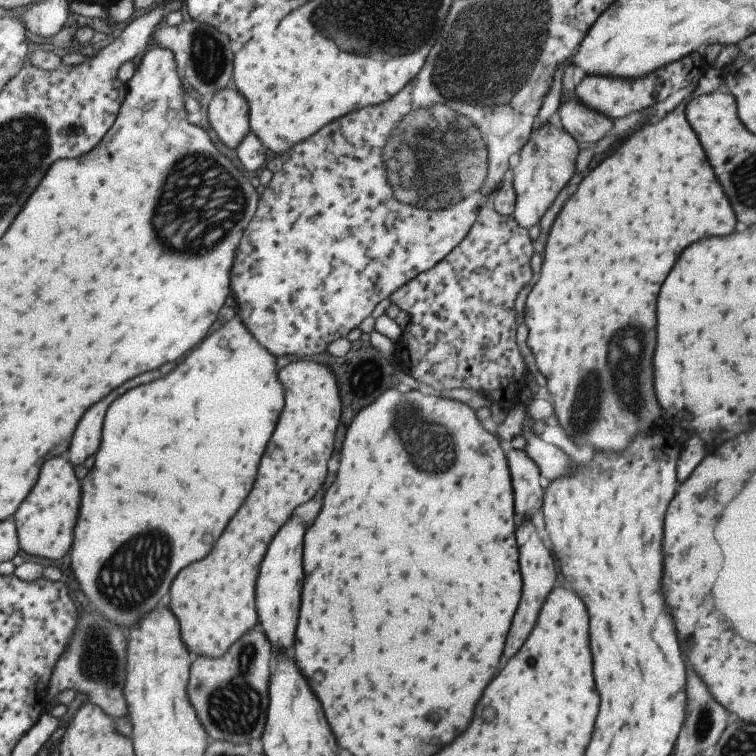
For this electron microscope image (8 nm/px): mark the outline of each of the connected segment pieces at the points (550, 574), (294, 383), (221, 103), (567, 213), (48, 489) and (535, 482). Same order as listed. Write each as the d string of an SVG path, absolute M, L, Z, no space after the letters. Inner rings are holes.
M525 522L521 528L515 530L515 540L517 540L517 550L519 550L519 570L521 570L523 590L521 590L519 608L517 608L517 612L513 616L513 622L511 622L507 640L505 640L505 648L503 648L503 656L505 658L513 656L521 648L521 644L525 642L526 636L531 632L531 628L535 624L537 612L539 612L539 608L541 608L545 597L551 592L553 582L557 578L555 566L553 566L553 558L551 558L549 550L541 544L535 528L529 522Z
M296 360L286 364L277 371L277 380L283 386L285 392L284 403L279 413L271 438L267 441L265 452L259 460L257 478L253 482L253 488L241 508L235 512L233 520L227 524L223 534L219 536L213 550L205 556L205 560L199 560L195 564L185 566L181 570L169 588L169 610L179 622L179 636L185 648L197 656L217 658L223 656L225 650L249 628L257 624L257 612L255 612L255 576L259 562L265 554L267 544L271 542L277 528L289 518L295 506L299 506L303 500L311 498L317 488L323 484L325 472L327 472L327 460L333 452L333 440L335 440L335 428L339 424L339 394L337 394L336 382L329 370L321 366L319 362L309 360Z
M225 86L215 92L207 105L207 122L219 142L235 150L245 134L249 134L248 106L245 98Z
M709 66L700 74L693 92L673 112L655 124L639 128L613 154L583 176L549 230L541 276L526 296L521 322L527 326L526 345L533 352L537 370L546 380L544 396L553 405L557 424L576 447L589 444L595 452L623 452L633 436L645 434L647 428L659 420L661 410L653 394L651 370L655 346L655 298L659 286L683 248L703 238L727 236L737 222L705 160L697 136L683 118L683 106L689 100L710 93L721 83L722 70ZM611 332L619 336L623 332L631 340L611 340Z
M61 456L45 460L39 468L37 482L31 488L29 496L21 502L17 512L13 512L19 548L31 556L45 560L61 558L71 548L69 544L73 536L71 530L77 516L77 504L79 504L79 482L73 474L71 464Z
M510 448L505 456L511 474L515 516L517 520L531 520L531 516L541 508L543 498L539 469L524 450Z

